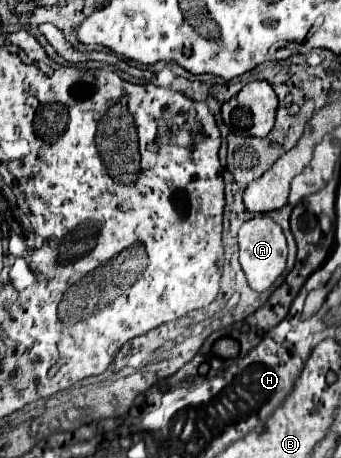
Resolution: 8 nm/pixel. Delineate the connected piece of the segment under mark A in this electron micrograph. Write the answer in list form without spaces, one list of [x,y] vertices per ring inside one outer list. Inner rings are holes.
[[[255,216],[249,222],[243,222],[239,228],[239,264],[247,276],[249,286],[255,292],[265,292],[285,270],[287,262],[287,242],[281,226],[267,216]]]

